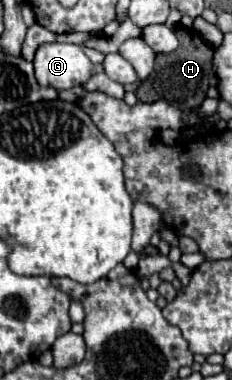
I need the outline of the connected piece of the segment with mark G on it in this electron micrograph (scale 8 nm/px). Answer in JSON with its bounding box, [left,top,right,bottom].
[34,43,92,91]

